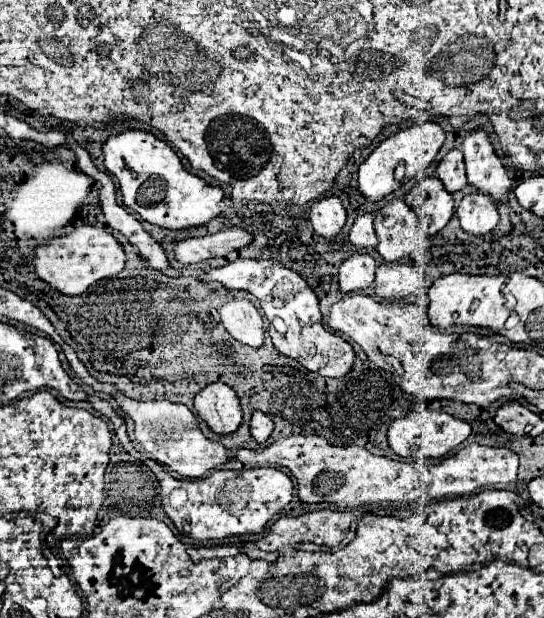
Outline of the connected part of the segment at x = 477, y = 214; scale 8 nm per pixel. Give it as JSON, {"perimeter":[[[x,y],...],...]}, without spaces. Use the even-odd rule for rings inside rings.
{"perimeter":[[[483,193],[465,195],[457,209],[457,217],[461,221],[461,229],[475,237],[491,233],[499,223],[497,207]]]}

